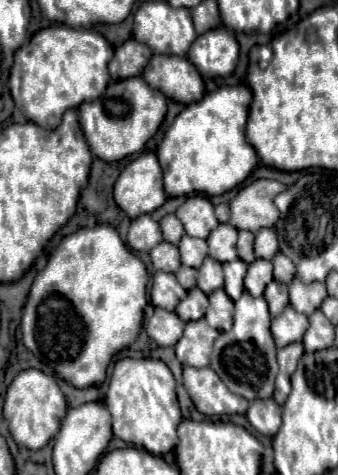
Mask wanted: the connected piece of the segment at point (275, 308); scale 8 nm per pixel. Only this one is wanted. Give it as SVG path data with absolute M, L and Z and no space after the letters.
M272 280L264 292L264 298L270 306L270 314L278 316L288 306L288 286Z

